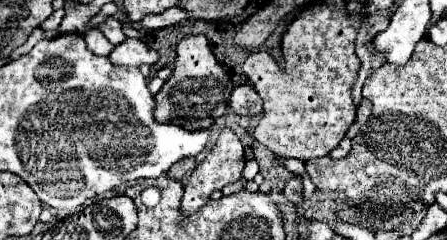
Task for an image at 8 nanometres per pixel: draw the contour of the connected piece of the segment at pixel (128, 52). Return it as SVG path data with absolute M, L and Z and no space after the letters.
M125 38L109 54L109 60L113 64L125 64L125 66L141 66L141 64L151 66L157 62L157 58L159 54L153 48L149 48L143 40L135 38Z

